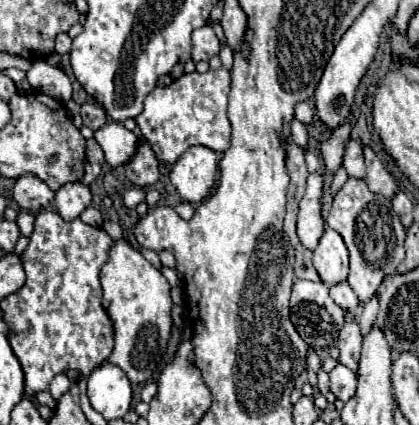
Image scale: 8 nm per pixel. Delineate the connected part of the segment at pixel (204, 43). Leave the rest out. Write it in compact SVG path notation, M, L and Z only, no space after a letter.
M204 25L192 33L192 61L210 61L214 55L220 53L218 37L212 25Z

